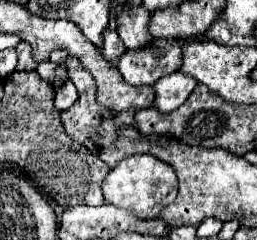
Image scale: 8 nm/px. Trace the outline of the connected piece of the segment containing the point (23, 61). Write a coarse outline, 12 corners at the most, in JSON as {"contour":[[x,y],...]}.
{"contour":[[18,43],[18,71],[30,71],[32,47],[28,43]]}

